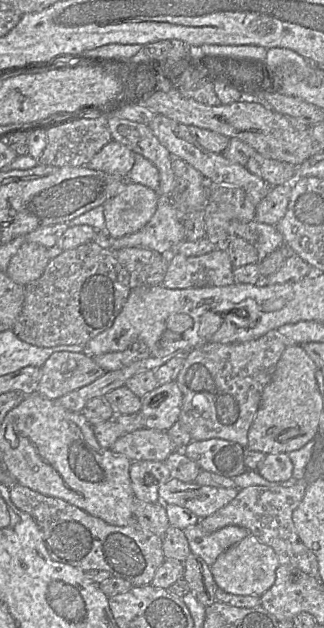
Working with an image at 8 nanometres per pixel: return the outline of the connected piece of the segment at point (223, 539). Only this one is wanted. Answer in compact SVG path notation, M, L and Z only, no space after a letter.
M201 520L196 525L183 529L183 532L191 553L199 556L209 566L215 563L220 554L250 535L247 529L235 525L207 533L201 526Z

